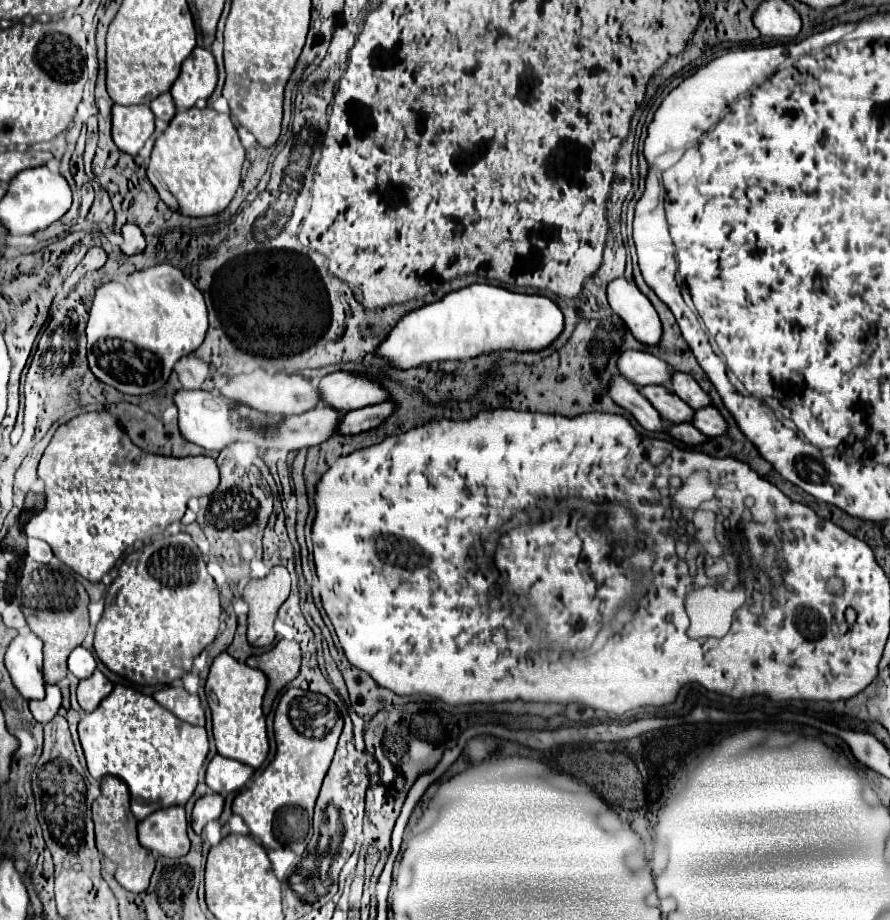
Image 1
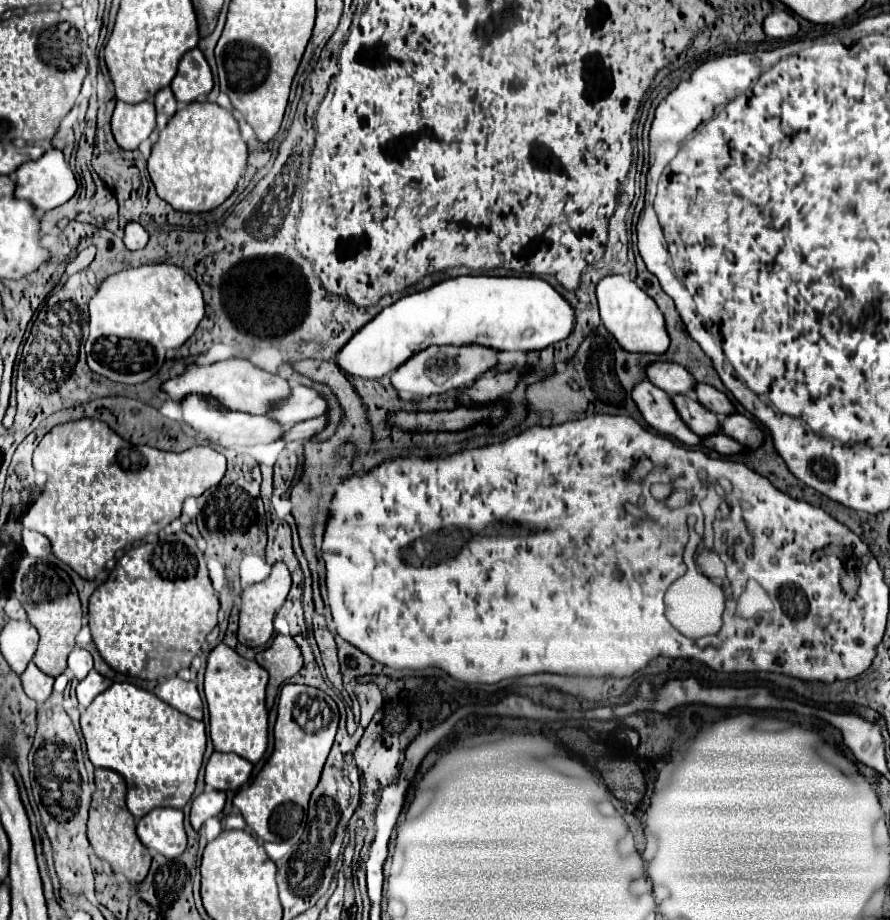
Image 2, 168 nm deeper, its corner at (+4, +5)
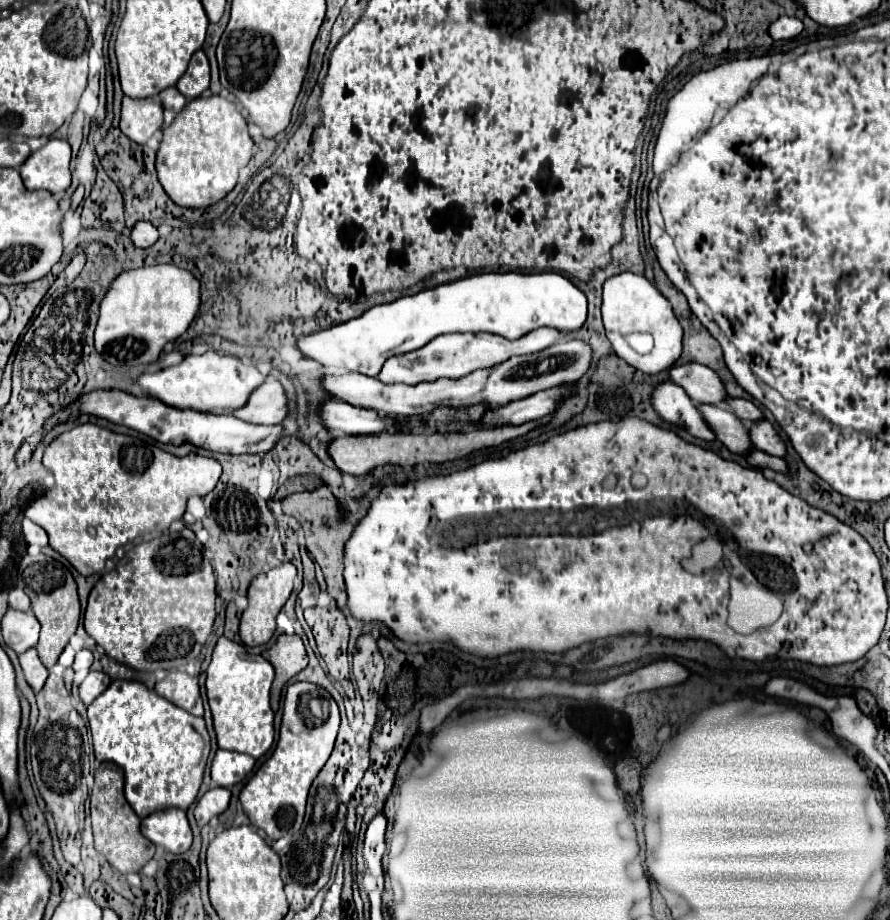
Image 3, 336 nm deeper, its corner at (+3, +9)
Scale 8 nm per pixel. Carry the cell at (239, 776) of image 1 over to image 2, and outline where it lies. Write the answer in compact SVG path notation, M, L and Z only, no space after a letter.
M214 751L206 765L206 785L228 791L228 789L240 789L252 773L252 763L246 759L232 755L232 753L218 753Z

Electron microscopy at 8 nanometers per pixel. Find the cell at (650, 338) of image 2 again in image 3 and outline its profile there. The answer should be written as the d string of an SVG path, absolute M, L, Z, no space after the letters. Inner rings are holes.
M619 273L615 277L609 277L603 285L601 313L603 313L603 325L607 331L607 339L615 347L615 353L621 359L625 359L629 365L633 365L635 369L647 375L655 375L655 373L661 373L673 367L673 363L681 357L683 327L679 325L671 303L661 295L661 291L657 291L657 287L647 277L635 275L635 273ZM629 333L653 335L655 339L653 351L647 355L639 355L637 351L633 351L625 341Z

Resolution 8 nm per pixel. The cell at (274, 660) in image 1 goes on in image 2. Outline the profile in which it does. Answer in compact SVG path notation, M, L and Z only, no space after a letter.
M276 635L270 647L256 653L256 661L270 673L266 687L266 705L272 709L280 685L302 669L302 655L290 635Z

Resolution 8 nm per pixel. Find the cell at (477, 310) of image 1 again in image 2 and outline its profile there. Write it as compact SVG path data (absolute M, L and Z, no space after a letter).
M454 277L432 285L420 293L406 295L394 305L380 311L370 323L366 323L338 353L338 367L352 377L382 379L390 375L408 361L408 357L424 351L430 345L462 345L462 343L482 343L482 347L492 347L496 351L540 351L552 343L566 339L574 325L572 307L560 297L560 293L536 277Z

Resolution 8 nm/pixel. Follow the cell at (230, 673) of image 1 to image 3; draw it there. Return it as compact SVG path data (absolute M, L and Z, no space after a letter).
M221 637L215 645L207 669L207 699L213 713L219 749L237 751L259 759L273 745L273 711L269 707L269 689L273 683L273 665L261 655L249 653L241 643Z

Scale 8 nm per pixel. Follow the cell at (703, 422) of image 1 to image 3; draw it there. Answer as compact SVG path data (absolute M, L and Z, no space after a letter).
M767 419L753 423L749 433L751 433L751 441L757 449L761 449L769 455L775 455L775 457L785 457L787 455L787 447L785 447L783 439L777 435L775 427Z

